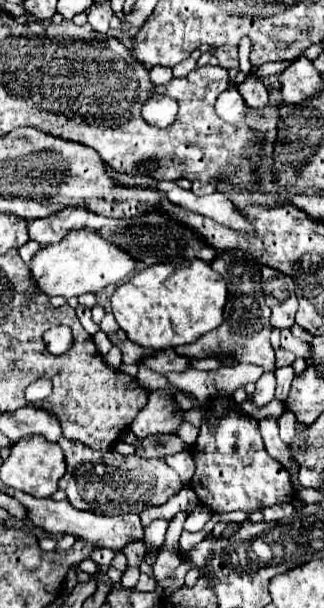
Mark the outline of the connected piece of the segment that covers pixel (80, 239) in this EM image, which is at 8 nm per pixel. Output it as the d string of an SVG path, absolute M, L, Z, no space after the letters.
M74 230L70 232L62 242L52 244L36 252L36 256L30 260L30 280L34 282L36 290L40 294L52 298L52 296L80 296L86 292L98 292L110 284L118 286L126 282L136 268L136 260L130 258L122 248L116 244L100 238L98 234L92 234L92 230Z

